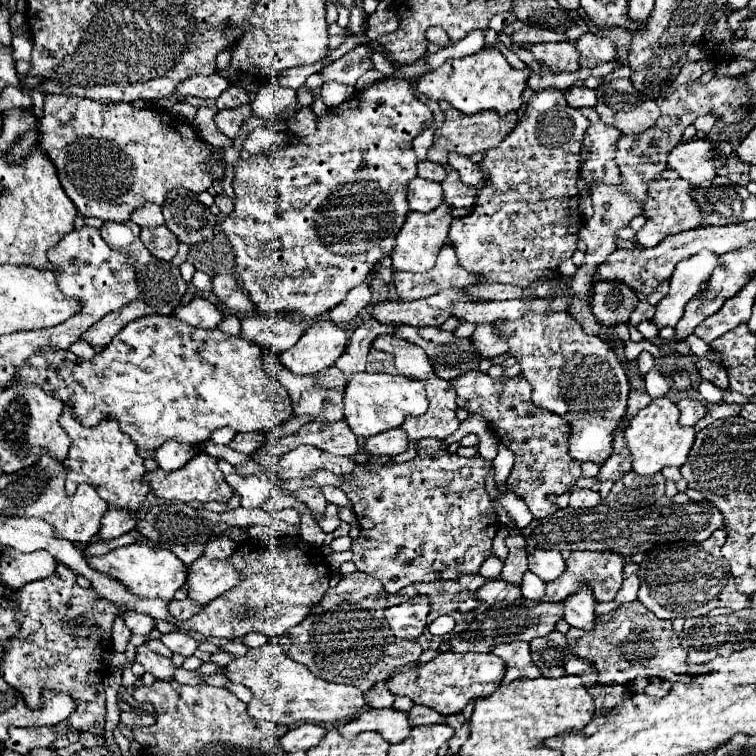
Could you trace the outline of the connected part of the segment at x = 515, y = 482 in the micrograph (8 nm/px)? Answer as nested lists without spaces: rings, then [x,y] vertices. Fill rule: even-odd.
[[[466,372],[460,380],[452,380],[452,386],[456,388],[458,406],[482,414],[486,422],[494,426],[498,440],[516,454],[514,468],[508,476],[510,490],[526,502],[536,520],[558,512],[560,506],[556,504],[556,498],[568,492],[580,478],[580,462],[568,456],[568,422],[554,412],[544,412],[544,408],[532,404],[532,386],[522,376],[502,382],[482,372]]]

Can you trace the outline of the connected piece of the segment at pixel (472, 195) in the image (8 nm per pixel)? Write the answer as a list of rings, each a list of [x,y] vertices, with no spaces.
[[[456,170],[448,172],[448,176],[442,182],[442,188],[444,188],[444,202],[452,204],[454,208],[460,208],[460,210],[452,212],[454,218],[468,216],[470,208],[476,206],[476,188],[466,186],[460,180],[460,174]]]

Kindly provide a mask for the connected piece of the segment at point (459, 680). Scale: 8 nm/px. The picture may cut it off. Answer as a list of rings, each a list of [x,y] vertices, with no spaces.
[[[440,652],[434,660],[426,664],[416,662],[410,664],[408,668],[398,670],[386,680],[386,686],[394,696],[408,696],[414,700],[414,704],[424,704],[442,716],[450,716],[462,712],[470,700],[494,694],[502,678],[504,678],[504,660],[500,660],[492,652],[488,654]]]

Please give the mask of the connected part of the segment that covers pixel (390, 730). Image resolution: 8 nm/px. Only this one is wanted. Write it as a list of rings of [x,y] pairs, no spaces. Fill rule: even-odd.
[[[376,708],[362,712],[344,726],[338,726],[338,730],[344,738],[358,736],[360,732],[378,732],[386,742],[398,744],[410,734],[412,726],[406,712],[398,712],[394,708]]]

